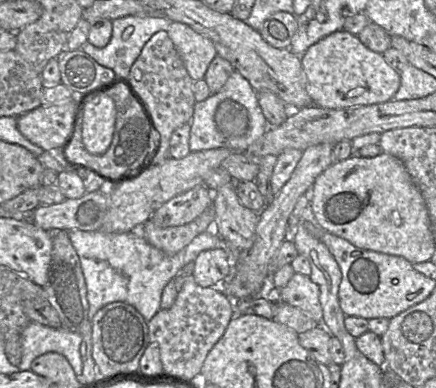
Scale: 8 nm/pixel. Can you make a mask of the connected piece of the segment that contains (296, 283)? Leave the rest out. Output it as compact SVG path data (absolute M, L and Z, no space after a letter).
M295 273L276 295L277 300L307 312L318 324L321 324L323 310L319 301L319 288L310 277Z

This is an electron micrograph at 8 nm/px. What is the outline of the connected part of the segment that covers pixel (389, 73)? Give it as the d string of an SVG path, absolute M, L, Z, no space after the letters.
M343 29L335 31L311 45L301 56L306 76L306 90L313 105L322 108L341 109L388 102L400 86L400 72L393 69L383 55L367 48L358 38Z

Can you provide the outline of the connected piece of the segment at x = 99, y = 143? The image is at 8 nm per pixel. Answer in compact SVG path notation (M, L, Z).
M105 93L90 99L84 108L82 141L91 154L104 154L109 148L115 128L116 109L114 101Z

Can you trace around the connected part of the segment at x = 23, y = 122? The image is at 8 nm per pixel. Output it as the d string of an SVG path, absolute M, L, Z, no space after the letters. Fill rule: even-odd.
M80 95L68 102L40 105L18 116L18 130L43 151L56 153L70 131Z

